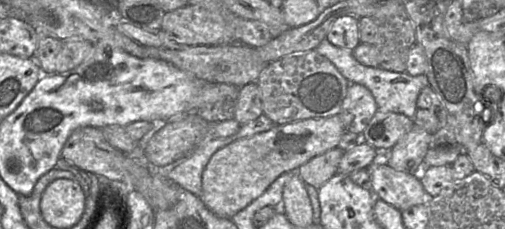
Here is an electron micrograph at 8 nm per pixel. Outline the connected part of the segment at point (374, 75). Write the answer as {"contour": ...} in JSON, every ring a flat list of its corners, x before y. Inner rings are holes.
{"contour":[[326,38,321,41,315,50,330,60,351,84,360,84,367,87,376,101,378,111,400,113,414,118,417,98,421,90,428,86,428,79,425,74,411,76,407,72,394,72,379,67,365,66,354,58,352,50,337,47]]}

